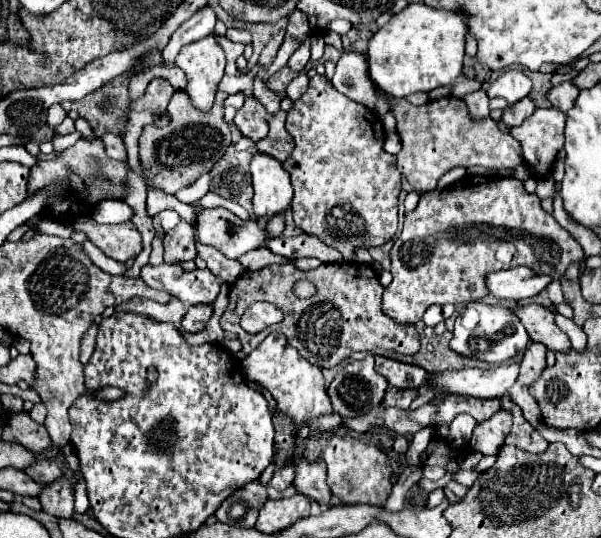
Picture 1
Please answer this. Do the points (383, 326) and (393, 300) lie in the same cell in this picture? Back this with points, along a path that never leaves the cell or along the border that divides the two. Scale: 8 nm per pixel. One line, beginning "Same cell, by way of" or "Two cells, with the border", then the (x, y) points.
Two cells, with the border (383, 288), (381, 308), (384, 312), (384, 315), (390, 317), (392, 321), (395, 321), (398, 325), (401, 326), (415, 325)

